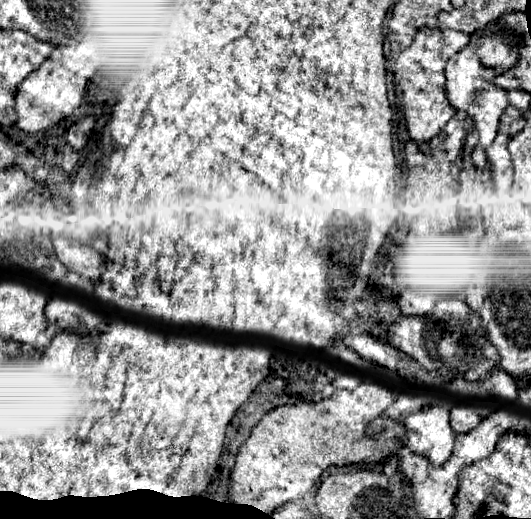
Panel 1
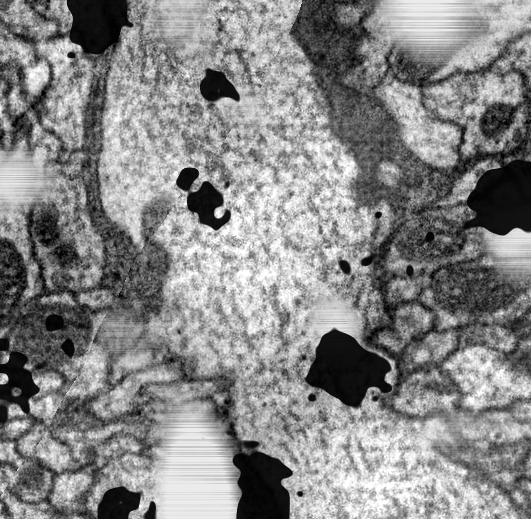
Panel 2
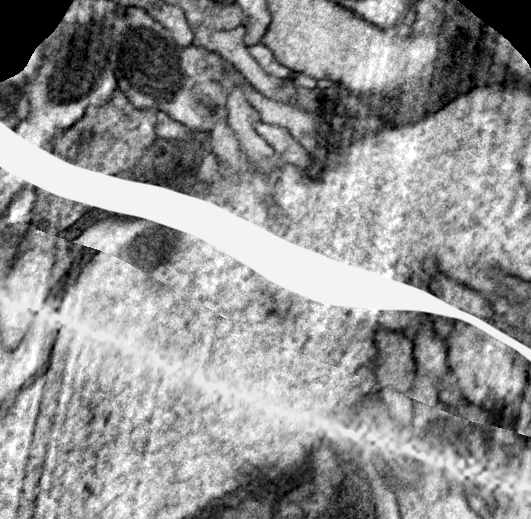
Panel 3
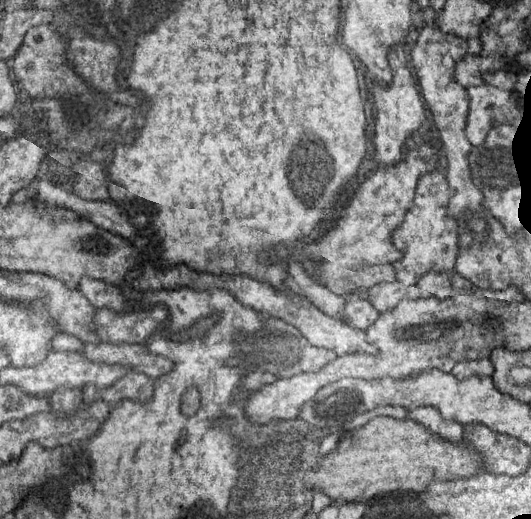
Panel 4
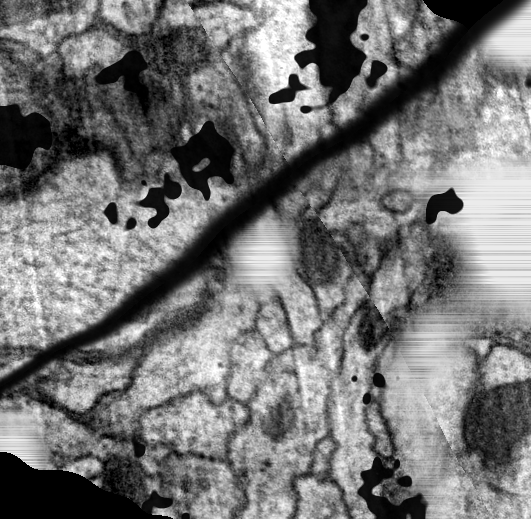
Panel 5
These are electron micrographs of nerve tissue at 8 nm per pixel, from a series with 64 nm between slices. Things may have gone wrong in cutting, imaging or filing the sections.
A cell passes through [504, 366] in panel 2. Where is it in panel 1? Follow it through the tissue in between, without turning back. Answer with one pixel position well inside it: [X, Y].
[13, 301]

